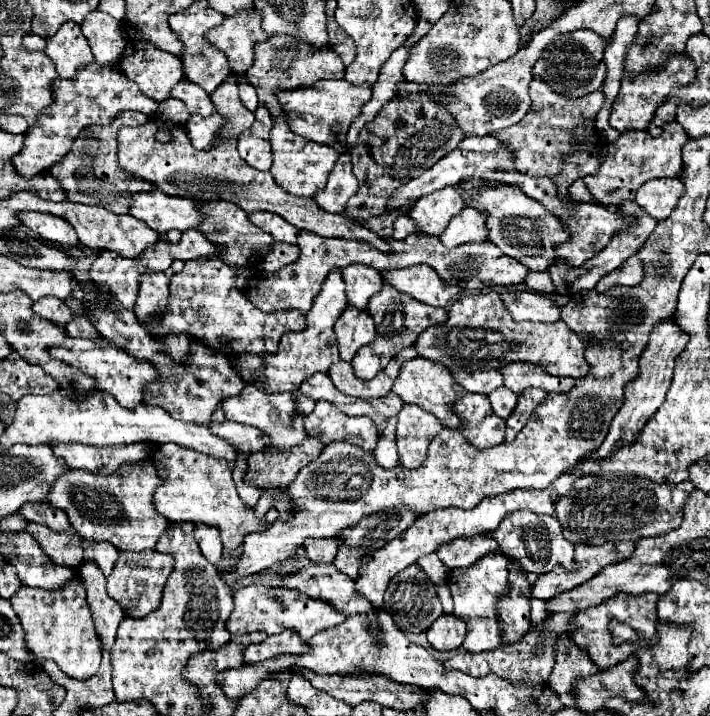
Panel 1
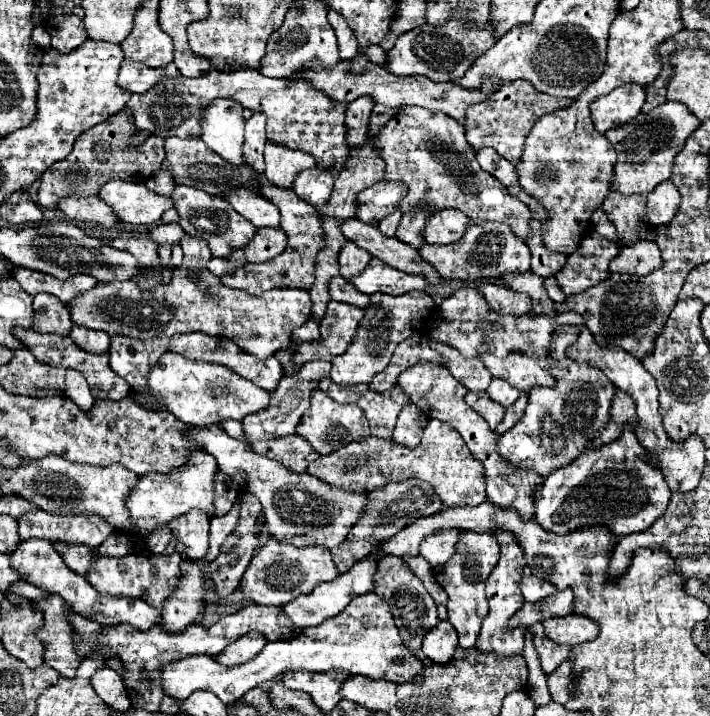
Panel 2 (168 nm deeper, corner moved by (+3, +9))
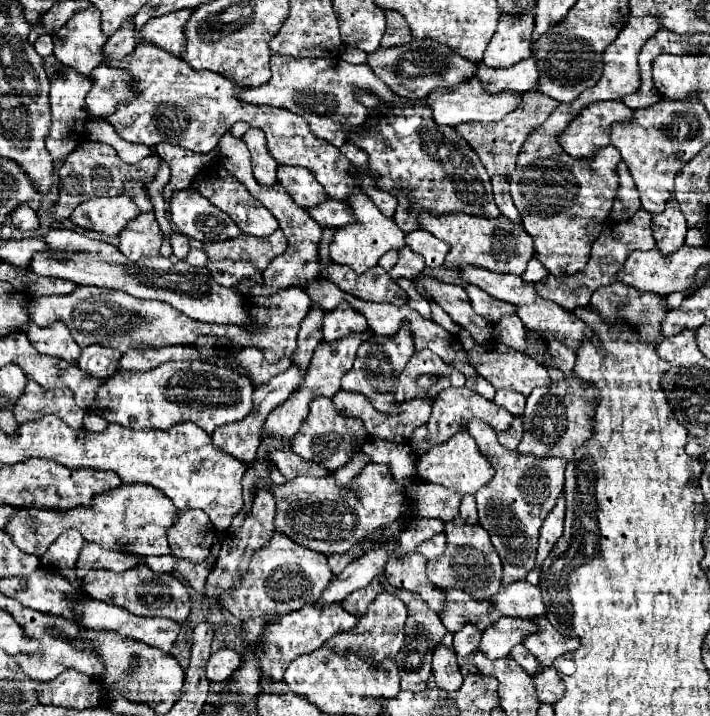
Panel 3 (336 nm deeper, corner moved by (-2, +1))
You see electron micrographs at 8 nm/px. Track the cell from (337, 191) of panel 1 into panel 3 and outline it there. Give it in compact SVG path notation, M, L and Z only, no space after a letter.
M277 166L277 182L301 208L311 208L327 200L323 186L303 166Z

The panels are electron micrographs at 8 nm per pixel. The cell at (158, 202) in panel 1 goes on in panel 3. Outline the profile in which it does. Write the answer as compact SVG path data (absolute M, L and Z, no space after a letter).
M119 194L115 198L91 198L79 204L71 214L71 222L85 230L117 236L137 216L137 204L127 194Z

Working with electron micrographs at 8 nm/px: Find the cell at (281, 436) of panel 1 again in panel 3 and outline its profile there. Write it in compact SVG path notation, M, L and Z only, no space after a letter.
M187 360L165 362L147 372L117 372L101 386L101 390L97 390L97 406L107 422L125 428L169 430L181 420L191 420L207 434L213 434L215 428L227 422L239 422L253 412L251 394L253 384L249 378L235 374L227 366Z

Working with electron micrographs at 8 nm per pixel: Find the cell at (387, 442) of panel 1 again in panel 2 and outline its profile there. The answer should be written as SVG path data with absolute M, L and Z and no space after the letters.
M322 378L318 388L328 392L340 404L358 404L370 424L372 436L392 438L392 430L400 410L410 402L400 386L392 386L386 392L374 392L366 384L358 386L340 386L330 378Z

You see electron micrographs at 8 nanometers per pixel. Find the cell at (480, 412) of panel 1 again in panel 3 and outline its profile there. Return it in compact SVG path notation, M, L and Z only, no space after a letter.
M467 386L463 388L447 388L443 392L439 392L433 400L433 414L429 418L427 424L423 424L421 428L417 428L413 432L413 436L409 438L409 446L417 456L429 452L433 446L439 446L441 442L447 442L453 434L461 432L467 428L467 422L473 420L473 418L481 418L483 422L487 422L495 432L503 432L503 430L509 430L511 422L513 422L513 416L503 410L501 406L493 404L491 400L485 400L483 396L475 394L473 390L469 390Z

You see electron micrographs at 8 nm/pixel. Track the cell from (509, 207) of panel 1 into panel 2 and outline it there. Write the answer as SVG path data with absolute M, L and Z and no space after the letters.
M406 106L406 108L400 108L398 114L380 130L374 144L380 150L382 160L386 162L384 180L402 180L408 184L408 196L400 202L402 212L408 212L410 208L416 208L416 206L426 206L434 212L444 208L456 208L468 214L472 222L480 226L484 222L504 222L512 226L512 232L516 234L516 238L520 238L522 242L528 242L528 230L534 216L532 210L524 202L520 202L520 198L512 198L508 190L504 190L504 186L496 182L496 178L492 178L488 172L480 168L480 164L474 158L474 148L468 146L464 138L464 128L454 118L420 106Z

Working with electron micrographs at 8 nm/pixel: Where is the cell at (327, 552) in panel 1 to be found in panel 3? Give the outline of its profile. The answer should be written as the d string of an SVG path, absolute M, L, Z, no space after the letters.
M369 462L353 486L337 486L331 478L307 478L299 476L283 486L273 484L271 492L277 500L275 528L285 532L293 542L303 544L321 554L349 552L359 538L383 530L405 514L409 496L395 482L391 468L385 464Z

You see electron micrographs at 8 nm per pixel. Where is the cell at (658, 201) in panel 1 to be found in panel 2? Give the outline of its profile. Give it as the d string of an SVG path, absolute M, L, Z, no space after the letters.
M670 180L660 182L652 190L652 194L646 196L648 222L652 226L668 224L674 218L678 206L680 206L680 192L678 192L678 188Z

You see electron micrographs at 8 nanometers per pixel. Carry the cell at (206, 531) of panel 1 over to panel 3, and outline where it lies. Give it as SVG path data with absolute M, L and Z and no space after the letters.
M179 510L175 524L167 530L173 556L203 562L215 544L215 530L203 510Z

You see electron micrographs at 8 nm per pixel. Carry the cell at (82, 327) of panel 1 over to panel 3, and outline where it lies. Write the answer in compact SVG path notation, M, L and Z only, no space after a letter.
M87 346L81 350L79 368L91 374L93 378L107 380L117 372L117 362L121 360L121 352L105 346Z

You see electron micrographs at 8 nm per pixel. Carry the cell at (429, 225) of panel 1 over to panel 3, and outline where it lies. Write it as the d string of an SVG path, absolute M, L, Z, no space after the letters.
M405 246L399 252L399 262L389 270L389 276L391 280L399 280L399 278L415 280L423 268L425 268L425 262L421 260L421 256Z

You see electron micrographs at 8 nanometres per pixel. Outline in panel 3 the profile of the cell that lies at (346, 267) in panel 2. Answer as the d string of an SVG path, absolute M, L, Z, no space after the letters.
M353 190L353 198L345 200L347 206L351 206L355 222L343 228L335 230L333 242L331 242L331 260L343 266L353 268L357 274L363 274L365 270L377 266L377 260L389 252L389 250L401 250L405 246L405 232L401 232L397 228L397 224L393 222L393 218L387 218L381 214L381 210L373 204L373 200L361 192L361 190Z

